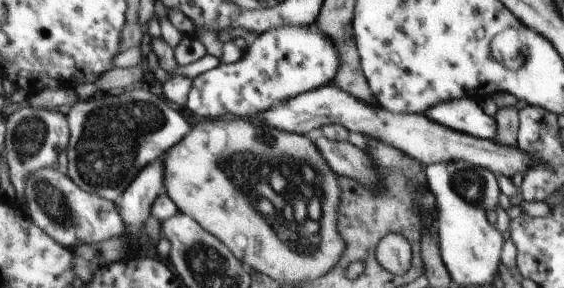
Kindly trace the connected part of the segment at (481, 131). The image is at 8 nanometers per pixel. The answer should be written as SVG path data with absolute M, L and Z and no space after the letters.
M462 98L453 102L439 102L427 110L427 118L449 126L451 130L462 131L483 140L497 136L497 124L481 107L480 101L474 98Z

